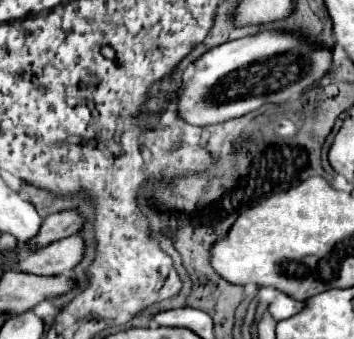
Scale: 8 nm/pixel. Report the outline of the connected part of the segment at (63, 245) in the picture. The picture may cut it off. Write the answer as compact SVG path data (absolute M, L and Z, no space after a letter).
M71 235L49 243L27 261L21 261L21 269L35 275L61 275L73 271L81 263L83 255L85 239L81 235Z

